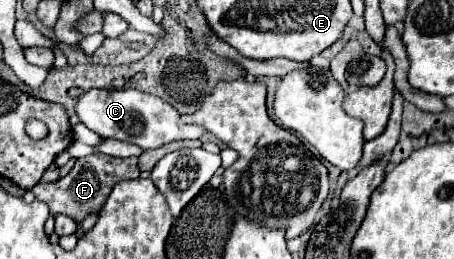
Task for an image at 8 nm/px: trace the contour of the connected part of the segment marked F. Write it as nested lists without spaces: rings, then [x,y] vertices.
[[[94,153],[90,157],[76,159],[72,171],[66,177],[54,181],[54,183],[38,183],[30,191],[36,195],[38,201],[44,201],[50,207],[52,215],[64,213],[64,215],[72,217],[76,223],[82,223],[88,215],[98,213],[104,207],[104,203],[116,183],[120,183],[124,179],[138,179],[140,177],[136,163],[138,163],[136,157],[118,159],[118,157],[110,157],[104,153]]]

